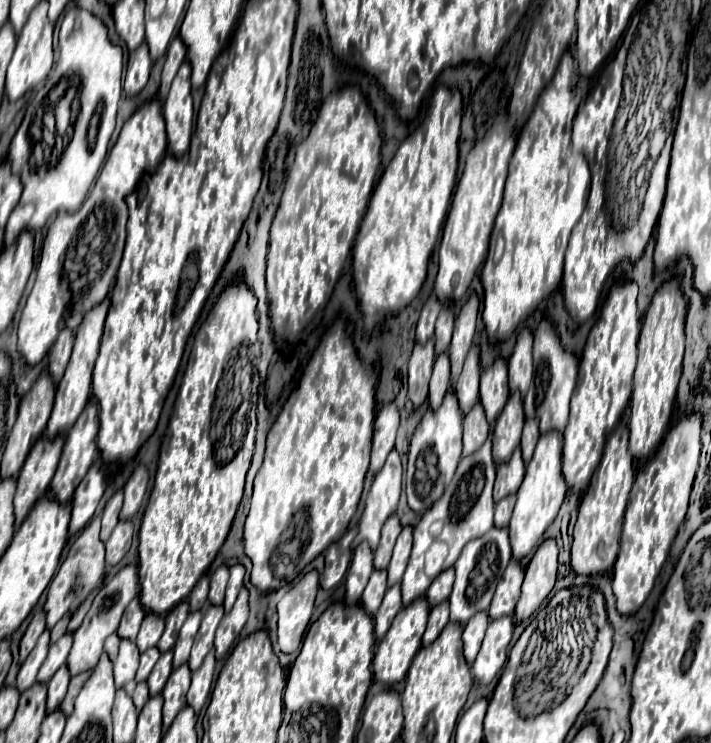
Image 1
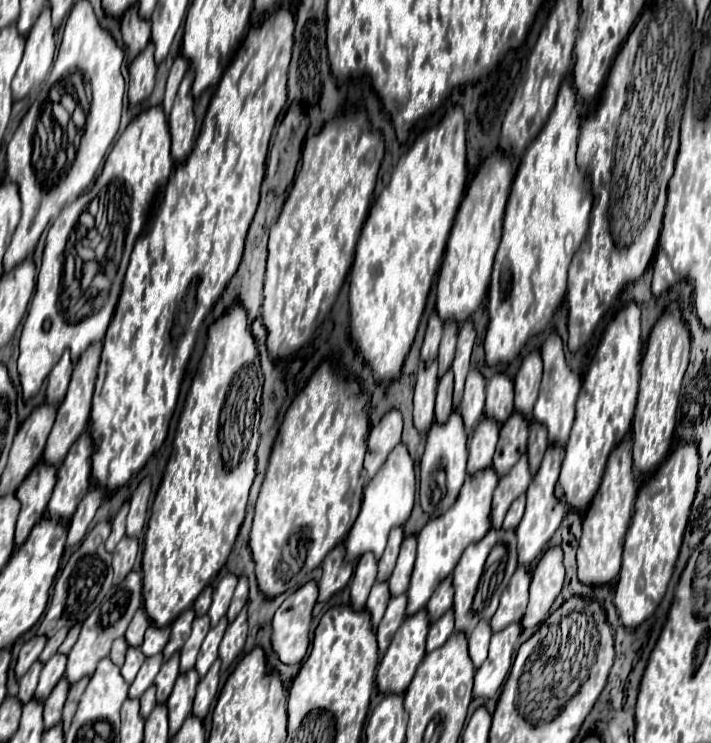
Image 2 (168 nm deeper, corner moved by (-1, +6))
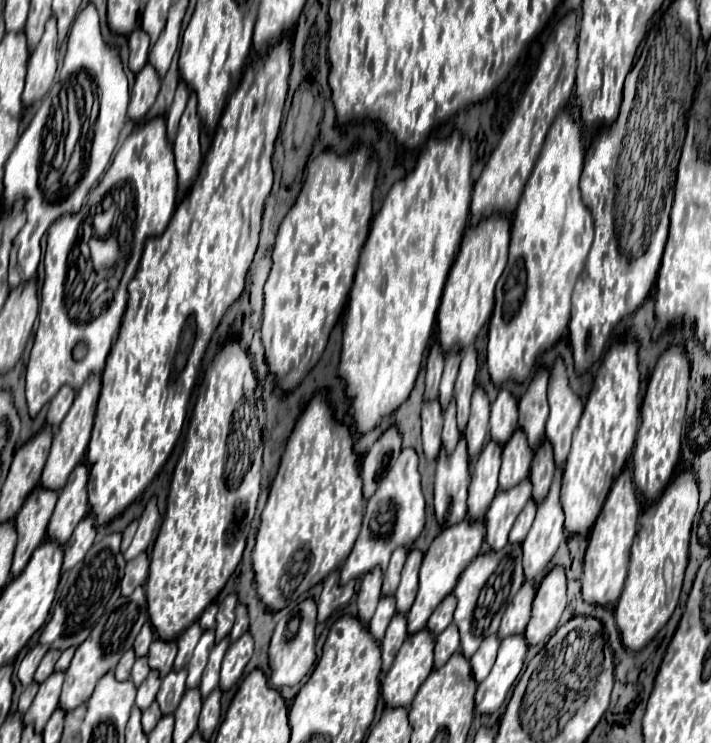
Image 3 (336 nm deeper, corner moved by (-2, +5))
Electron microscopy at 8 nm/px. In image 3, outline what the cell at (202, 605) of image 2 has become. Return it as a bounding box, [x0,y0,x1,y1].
[199,603,217,629]

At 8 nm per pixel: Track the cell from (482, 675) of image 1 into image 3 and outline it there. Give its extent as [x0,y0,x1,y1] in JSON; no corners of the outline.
[475,635,527,713]

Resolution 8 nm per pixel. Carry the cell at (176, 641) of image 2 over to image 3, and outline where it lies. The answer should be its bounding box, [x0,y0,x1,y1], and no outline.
[173,623,203,669]

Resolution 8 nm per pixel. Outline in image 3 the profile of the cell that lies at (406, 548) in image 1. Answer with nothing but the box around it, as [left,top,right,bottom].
[395,549,423,613]

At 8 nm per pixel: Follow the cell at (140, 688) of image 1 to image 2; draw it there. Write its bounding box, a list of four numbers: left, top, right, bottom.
[140,686,156,718]

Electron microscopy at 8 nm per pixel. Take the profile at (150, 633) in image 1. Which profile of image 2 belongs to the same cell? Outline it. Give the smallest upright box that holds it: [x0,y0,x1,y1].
[142,626,170,656]

